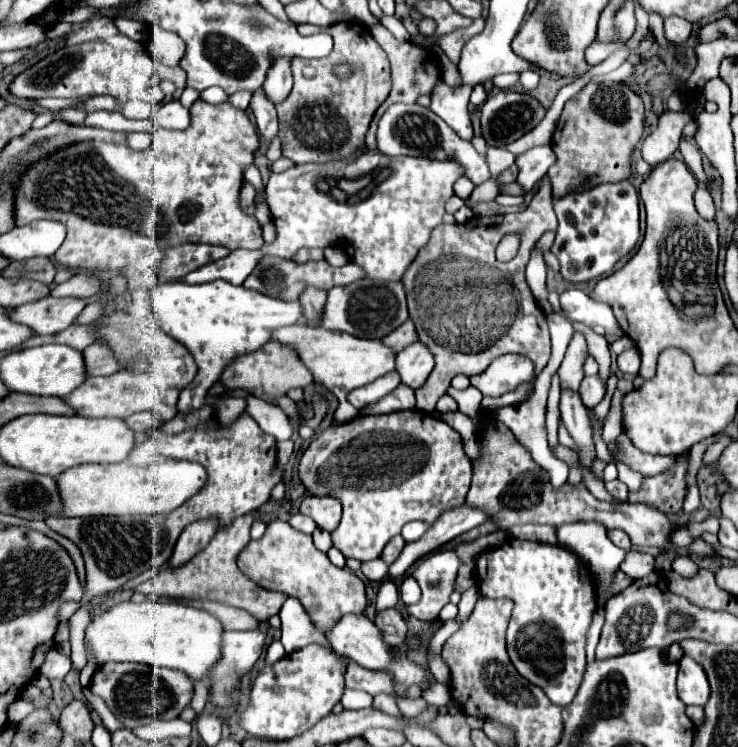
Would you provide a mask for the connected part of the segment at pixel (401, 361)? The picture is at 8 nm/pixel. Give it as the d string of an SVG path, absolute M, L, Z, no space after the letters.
M417 341L399 353L397 367L399 367L401 381L409 385L413 391L417 391L421 389L421 385L425 385L433 369L433 357L427 353L425 345Z

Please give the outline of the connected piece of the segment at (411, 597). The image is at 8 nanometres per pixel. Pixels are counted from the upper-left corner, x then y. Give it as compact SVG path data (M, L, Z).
M405 577L405 581L399 587L399 595L401 595L401 599L403 599L405 605L411 605L411 603L419 601L421 589L419 589L419 585L417 585L417 581L413 577Z

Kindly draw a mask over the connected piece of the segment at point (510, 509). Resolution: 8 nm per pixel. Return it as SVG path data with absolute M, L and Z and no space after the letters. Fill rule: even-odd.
M483 415L483 433L481 433L481 457L475 461L473 481L471 489L467 493L467 505L483 509L489 513L489 517L503 529L511 529L515 525L523 523L539 523L539 525L567 525L567 523L579 523L579 521L595 521L603 525L605 529L623 529L635 549L647 551L647 549L677 549L681 555L697 553L697 555L711 555L713 549L701 539L695 539L695 543L687 549L673 547L669 543L671 523L669 519L647 507L647 505L633 505L633 503L605 503L597 501L583 485L569 487L563 485L561 489L553 489L547 473L531 459L531 455L517 445L515 435L499 421L491 419L489 415Z

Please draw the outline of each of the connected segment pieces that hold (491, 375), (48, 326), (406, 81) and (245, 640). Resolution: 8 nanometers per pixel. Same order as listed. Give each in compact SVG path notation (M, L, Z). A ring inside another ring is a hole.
M501 355L487 367L487 371L471 377L471 385L475 385L483 395L499 397L515 391L523 383L533 385L535 377L537 371L531 359L523 355Z
M45 297L27 305L19 305L11 311L11 317L17 323L23 323L31 327L37 335L55 335L63 329L77 323L77 317L85 309L85 299L73 299L73 297Z
M375 25L371 27L371 35L375 37L375 41L381 45L381 49L387 53L389 57L389 65L391 65L391 75L393 75L393 87L391 87L391 93L389 97L385 99L385 103L377 109L373 121L371 121L371 127L367 131L367 149L369 151L375 151L377 145L375 145L375 137L377 137L377 123L381 119L381 115L385 113L385 109L393 103L415 103L415 99L419 95L431 95L431 89L435 85L435 81L438 81L440 75L439 61L437 61L437 55L429 49L421 49L421 47L413 47L409 41L407 43L399 43L385 27L381 25Z
M259 629L251 631L225 631L223 635L223 657L211 671L213 701L219 707L229 703L235 683L249 673L255 661L261 657L265 647L265 633Z

